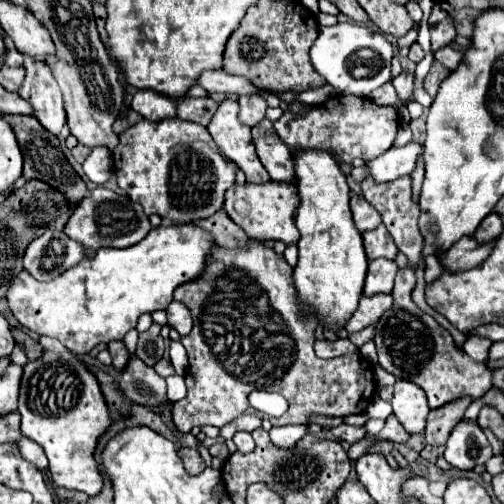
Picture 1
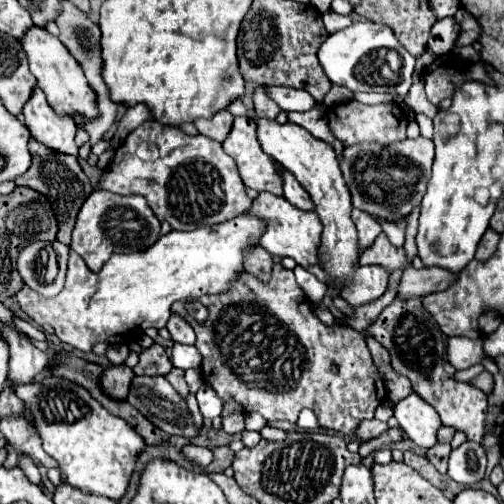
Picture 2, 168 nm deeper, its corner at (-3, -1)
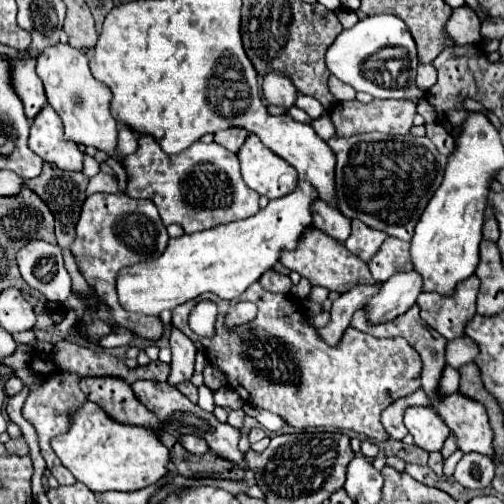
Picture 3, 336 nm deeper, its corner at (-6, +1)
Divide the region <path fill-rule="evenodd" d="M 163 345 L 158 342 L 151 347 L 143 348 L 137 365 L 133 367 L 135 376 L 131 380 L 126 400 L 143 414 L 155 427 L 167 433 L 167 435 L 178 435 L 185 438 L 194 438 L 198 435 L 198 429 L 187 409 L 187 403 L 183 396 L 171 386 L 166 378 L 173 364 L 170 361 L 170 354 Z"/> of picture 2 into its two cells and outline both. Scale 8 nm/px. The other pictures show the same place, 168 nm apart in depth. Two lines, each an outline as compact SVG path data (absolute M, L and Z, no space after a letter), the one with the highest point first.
M158 342L153 343L151 347L147 347L146 349L143 348L137 365L133 367L135 376L167 376L174 366L171 364L170 354L165 348Z
M136 375L131 380L126 400L143 414L155 427L167 433L185 438L194 438L198 435L198 429L187 409L187 403L183 396L171 386L166 376Z

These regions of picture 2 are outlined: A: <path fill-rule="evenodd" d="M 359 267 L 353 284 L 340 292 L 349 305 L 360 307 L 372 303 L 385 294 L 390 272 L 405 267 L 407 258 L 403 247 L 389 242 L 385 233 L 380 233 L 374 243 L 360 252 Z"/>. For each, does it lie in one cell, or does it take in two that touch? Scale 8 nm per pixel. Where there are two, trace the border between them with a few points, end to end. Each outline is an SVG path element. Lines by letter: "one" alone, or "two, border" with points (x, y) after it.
A: two, border (360, 266), (364, 264), (379, 264), (390, 271)

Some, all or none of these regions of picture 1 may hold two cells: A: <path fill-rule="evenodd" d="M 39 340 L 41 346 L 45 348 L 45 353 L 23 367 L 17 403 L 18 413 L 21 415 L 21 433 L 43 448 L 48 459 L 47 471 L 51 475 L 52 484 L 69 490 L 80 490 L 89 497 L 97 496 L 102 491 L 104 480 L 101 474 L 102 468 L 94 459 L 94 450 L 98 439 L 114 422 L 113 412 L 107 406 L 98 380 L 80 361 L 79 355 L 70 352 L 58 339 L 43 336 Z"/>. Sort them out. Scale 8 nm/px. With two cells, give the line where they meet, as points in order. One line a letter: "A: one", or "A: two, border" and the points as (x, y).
A: one

